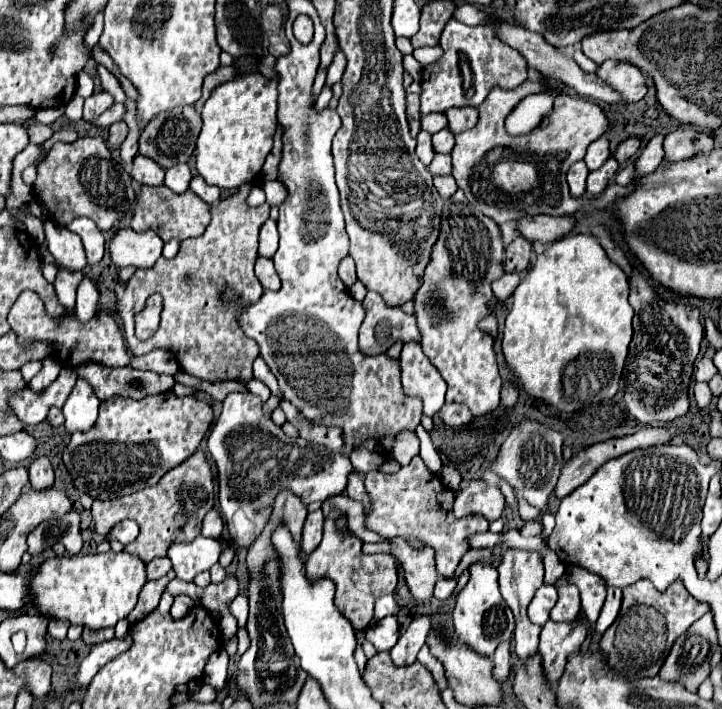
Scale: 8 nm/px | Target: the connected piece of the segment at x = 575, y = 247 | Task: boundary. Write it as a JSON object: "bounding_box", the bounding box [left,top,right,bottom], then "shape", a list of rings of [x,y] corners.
{"bounding_box":[504,235,634,411],"shape":[[[572,235],[572,237],[563,237],[554,241],[542,255],[538,255],[534,267],[530,269],[530,275],[528,279],[524,279],[514,295],[512,295],[512,307],[510,307],[510,313],[506,317],[506,329],[504,329],[504,357],[506,357],[506,365],[508,369],[512,371],[512,375],[520,381],[520,385],[524,387],[524,391],[534,397],[534,399],[542,399],[554,407],[558,407],[560,411],[576,411],[582,407],[582,401],[604,401],[606,397],[614,397],[616,391],[618,391],[618,379],[622,375],[622,367],[624,367],[624,361],[626,361],[626,355],[628,355],[628,343],[632,339],[632,317],[634,317],[634,311],[628,303],[628,277],[626,273],[608,259],[606,251],[600,247],[600,243],[592,237],[592,235]]]}

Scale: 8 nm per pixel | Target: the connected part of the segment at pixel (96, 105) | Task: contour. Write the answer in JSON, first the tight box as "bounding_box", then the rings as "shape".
{"bounding_box":[84,91,114,123],"shape":[[[106,91],[94,93],[84,103],[84,121],[88,121],[88,123],[96,121],[96,117],[100,117],[100,113],[104,113],[112,103],[114,103],[114,99],[110,93],[106,93]]]}

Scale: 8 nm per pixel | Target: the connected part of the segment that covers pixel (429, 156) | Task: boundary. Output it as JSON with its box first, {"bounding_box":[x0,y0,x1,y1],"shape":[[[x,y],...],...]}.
{"bounding_box":[416,131,434,165],"shape":[[[420,131],[418,137],[416,137],[416,141],[418,141],[418,145],[416,145],[416,155],[418,155],[418,159],[420,159],[424,165],[430,165],[432,159],[434,159],[434,149],[432,149],[428,131]]]}

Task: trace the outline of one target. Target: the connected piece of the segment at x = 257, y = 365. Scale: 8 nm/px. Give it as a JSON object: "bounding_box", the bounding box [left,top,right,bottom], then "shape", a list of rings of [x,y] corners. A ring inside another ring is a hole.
{"bounding_box":[254,357,280,395],"shape":[[[258,357],[256,361],[254,361],[254,377],[256,379],[260,379],[262,383],[266,383],[268,387],[270,387],[270,391],[272,391],[272,395],[276,395],[280,389],[278,389],[278,383],[276,383],[276,377],[272,375],[272,371],[268,369],[268,365],[264,363],[264,359],[262,357]]]}

